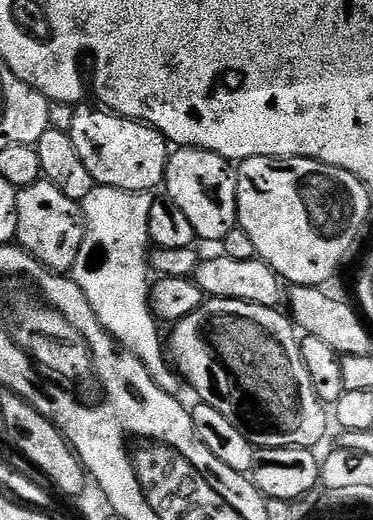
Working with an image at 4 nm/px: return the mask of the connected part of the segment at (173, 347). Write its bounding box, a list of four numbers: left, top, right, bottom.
[168,298,328,449]

